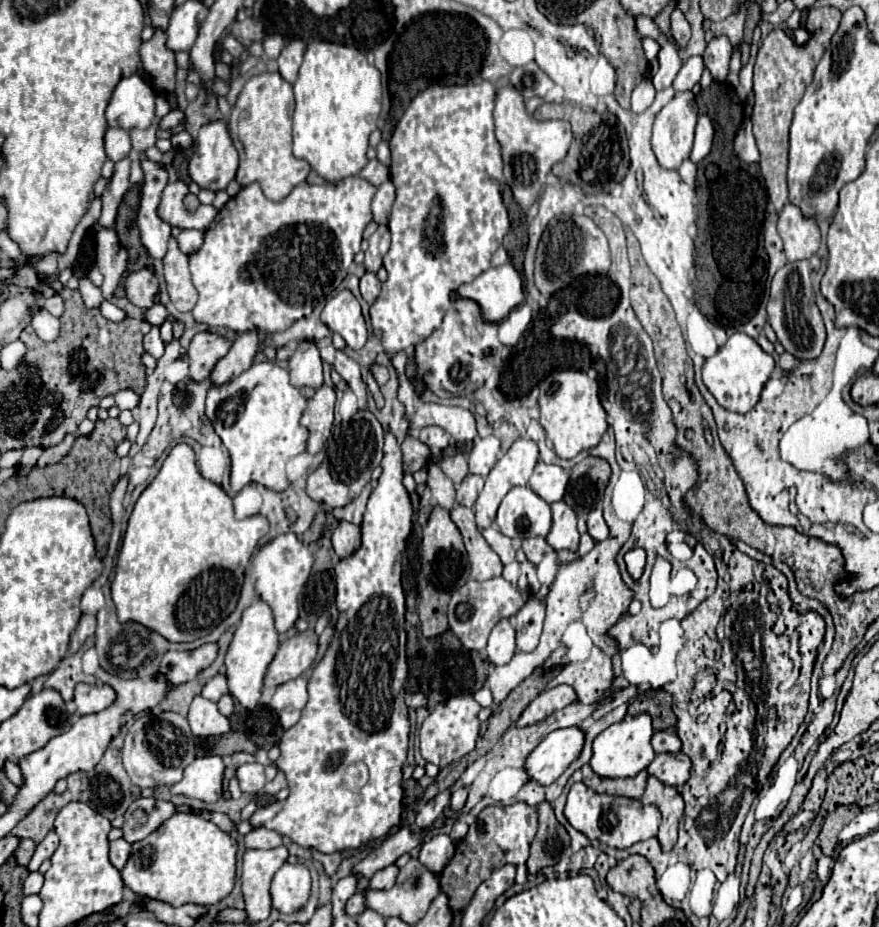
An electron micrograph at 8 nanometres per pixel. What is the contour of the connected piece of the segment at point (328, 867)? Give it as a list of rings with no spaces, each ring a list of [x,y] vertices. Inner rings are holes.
[[[310,849],[310,853],[312,853],[312,859],[314,859],[314,861],[320,861],[320,863],[322,863],[323,869],[328,877],[332,877],[335,873],[338,866],[335,864],[336,861],[338,861],[338,859],[340,859],[340,862],[342,861],[340,853],[335,853],[334,857],[332,857],[332,855],[326,855],[326,853],[320,853],[320,851],[316,851],[316,849]]]

